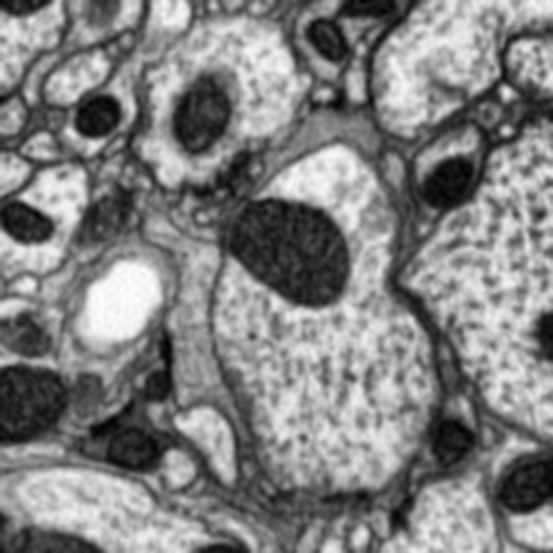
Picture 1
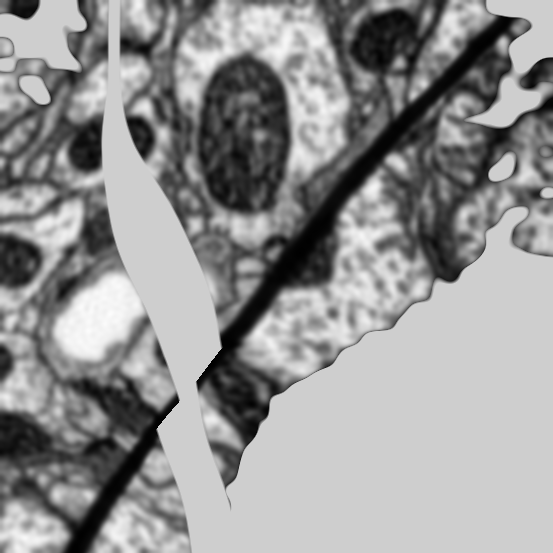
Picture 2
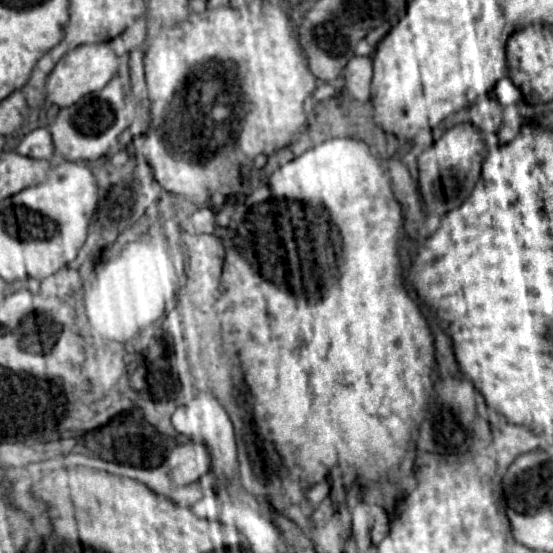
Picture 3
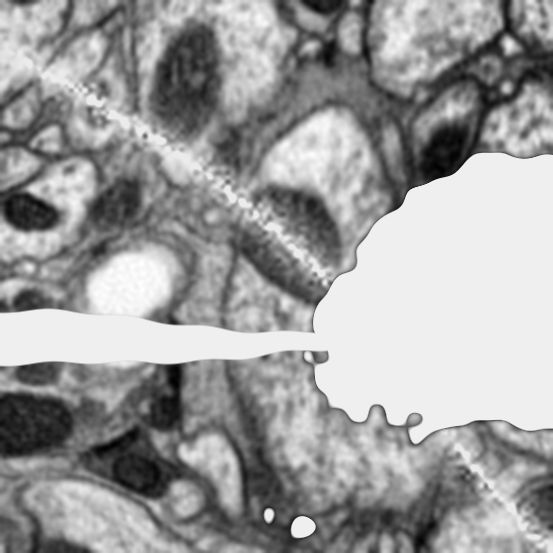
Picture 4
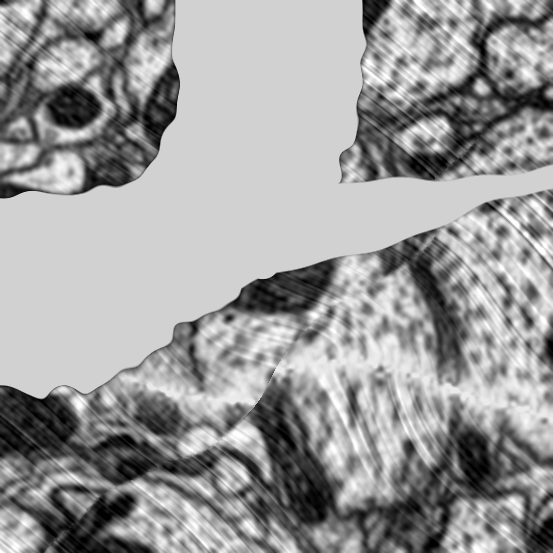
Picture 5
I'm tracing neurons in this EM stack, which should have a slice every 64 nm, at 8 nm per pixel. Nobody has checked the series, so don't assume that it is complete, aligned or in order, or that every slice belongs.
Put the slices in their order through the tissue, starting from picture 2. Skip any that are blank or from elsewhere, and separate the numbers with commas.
2, 5, 3, 4, 1

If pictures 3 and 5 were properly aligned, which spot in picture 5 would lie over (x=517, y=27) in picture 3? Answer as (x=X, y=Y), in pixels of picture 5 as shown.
(x=493, y=27)

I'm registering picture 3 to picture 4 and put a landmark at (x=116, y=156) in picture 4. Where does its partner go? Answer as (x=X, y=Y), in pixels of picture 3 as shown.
(x=110, y=164)

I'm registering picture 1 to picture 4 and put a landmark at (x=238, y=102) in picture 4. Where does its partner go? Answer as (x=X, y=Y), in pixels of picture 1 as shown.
(x=256, y=136)

